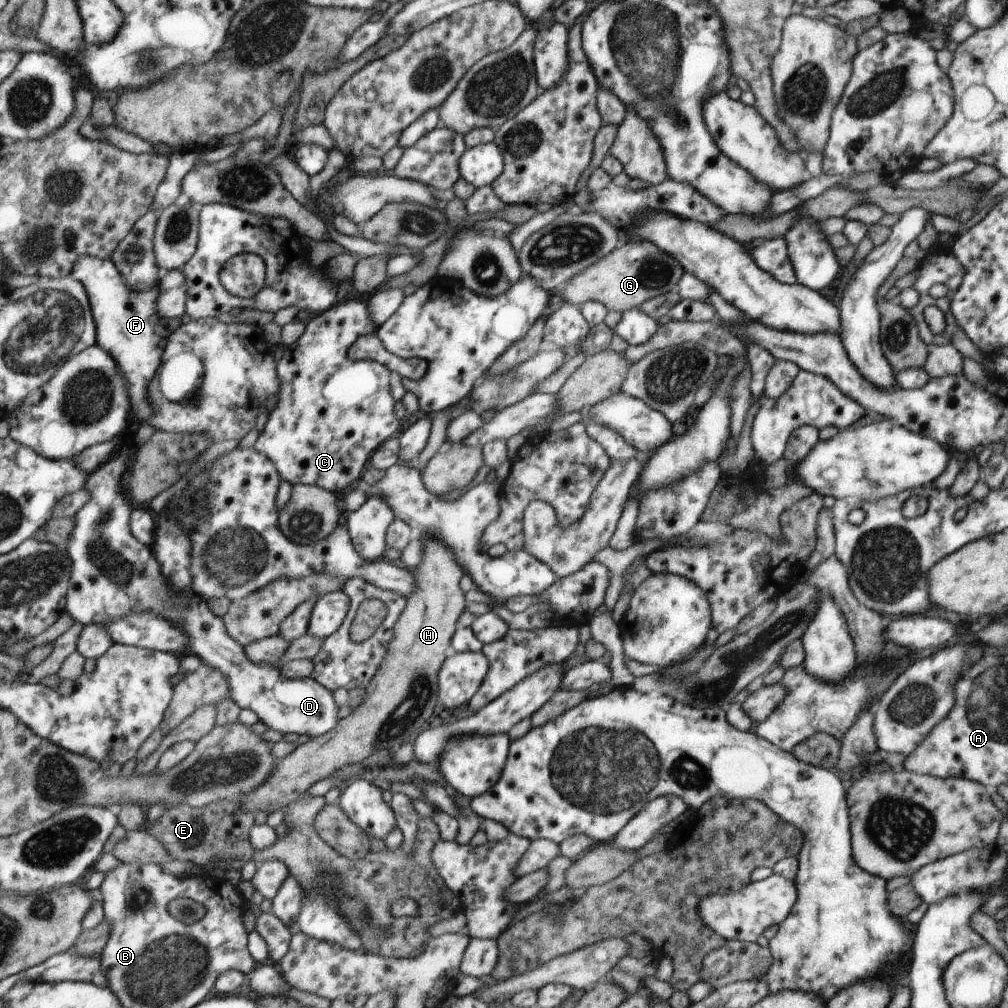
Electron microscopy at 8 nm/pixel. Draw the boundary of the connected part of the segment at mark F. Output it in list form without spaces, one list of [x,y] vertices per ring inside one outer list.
[[[80,256],[70,275],[84,284],[87,294],[92,294],[91,310],[96,310],[98,327],[95,345],[104,347],[110,354],[116,354],[116,358],[124,362],[122,376],[126,380],[126,390],[128,382],[132,382],[132,398],[136,398],[136,402],[132,402],[134,426],[136,418],[142,424],[148,422],[148,418],[152,418],[152,406],[148,408],[144,402],[146,386],[160,364],[160,358],[163,357],[164,348],[168,344],[168,336],[172,334],[173,327],[179,325],[179,322],[170,323],[168,320],[162,320],[162,316],[156,310],[156,302],[160,298],[160,282],[156,282],[156,286],[148,290],[132,290],[132,286],[124,282],[110,259],[100,260],[92,256]]]

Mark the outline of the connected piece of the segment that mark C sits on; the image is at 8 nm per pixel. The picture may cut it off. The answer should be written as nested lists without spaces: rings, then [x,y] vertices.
[[[352,298],[314,315],[304,334],[296,342],[284,346],[284,355],[276,368],[280,380],[278,402],[269,413],[254,446],[271,459],[281,480],[292,485],[321,486],[335,493],[342,491],[361,478],[376,448],[397,434],[400,423],[394,413],[395,400],[390,390],[391,370],[375,360],[352,360],[347,357],[348,349],[360,336],[375,334],[378,329],[368,316],[368,303]]]

